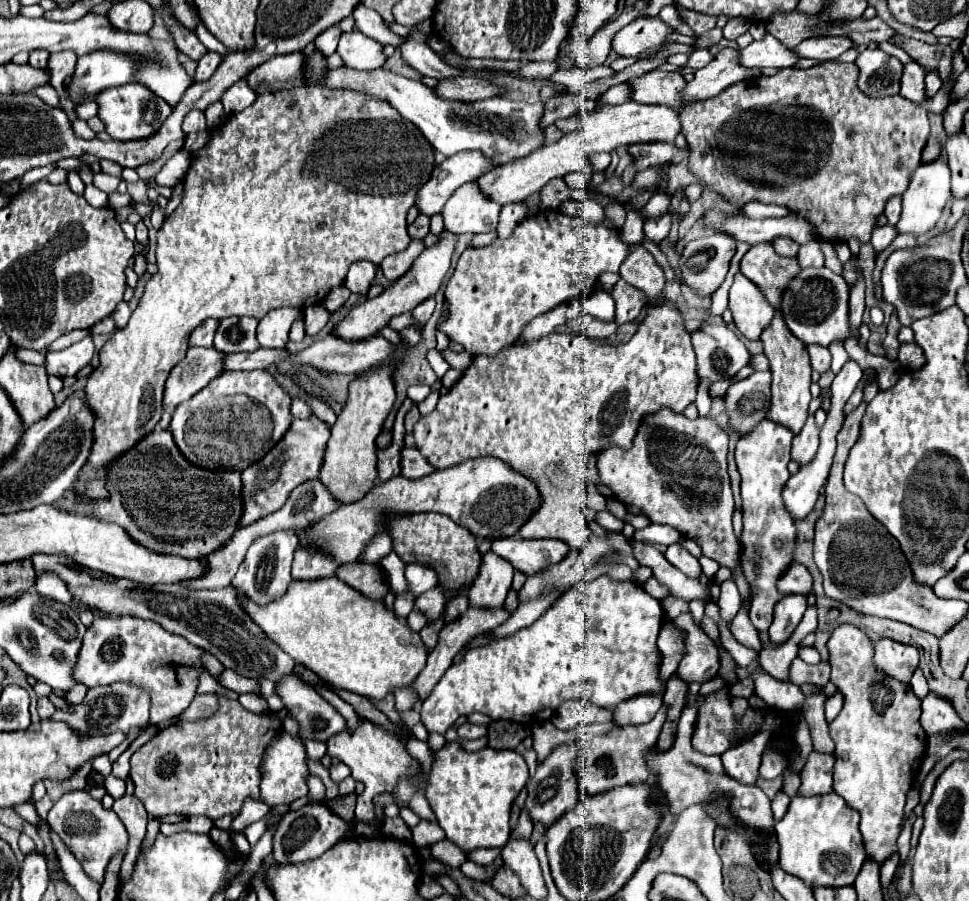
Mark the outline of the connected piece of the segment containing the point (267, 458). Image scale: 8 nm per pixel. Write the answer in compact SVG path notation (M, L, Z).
M311 414L307 420L293 418L289 430L285 436L255 464L251 464L247 470L243 470L243 518L241 526L247 526L283 506L287 496L293 488L307 480L319 480L323 456L327 450L331 428L327 422L319 420L315 414Z

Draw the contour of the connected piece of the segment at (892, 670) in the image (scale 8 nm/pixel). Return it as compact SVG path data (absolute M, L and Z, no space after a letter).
M883 638L875 644L875 666L901 682L909 682L911 674L919 666L919 650L915 646Z

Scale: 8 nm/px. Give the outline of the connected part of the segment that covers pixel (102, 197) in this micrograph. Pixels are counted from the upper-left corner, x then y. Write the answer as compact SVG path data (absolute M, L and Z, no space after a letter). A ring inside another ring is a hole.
M87 186L83 196L95 208L109 208L109 196L105 192L101 192L99 188L95 188L95 186Z

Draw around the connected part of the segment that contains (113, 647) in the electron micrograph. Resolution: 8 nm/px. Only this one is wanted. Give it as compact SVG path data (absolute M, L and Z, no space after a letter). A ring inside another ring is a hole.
M133 616L95 618L83 636L83 650L79 652L79 670L75 670L75 678L79 678L87 688L107 686L113 682L127 682L131 686L145 690L151 696L149 722L159 724L161 720L177 716L181 710L185 710L191 704L191 700L199 688L199 678L207 672L203 666L205 654L207 652L203 648L187 642L183 636L165 630L161 624L151 622L151 620L141 620L141 618L133 618Z

